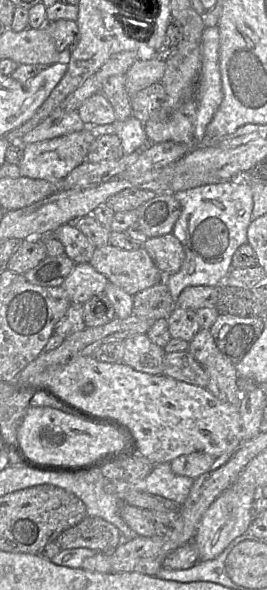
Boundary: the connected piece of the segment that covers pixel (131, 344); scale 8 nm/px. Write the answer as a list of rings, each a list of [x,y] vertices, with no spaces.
[[[146,334],[134,335],[123,340],[124,355],[122,363],[136,371],[152,375],[163,373],[162,347],[151,342]]]

